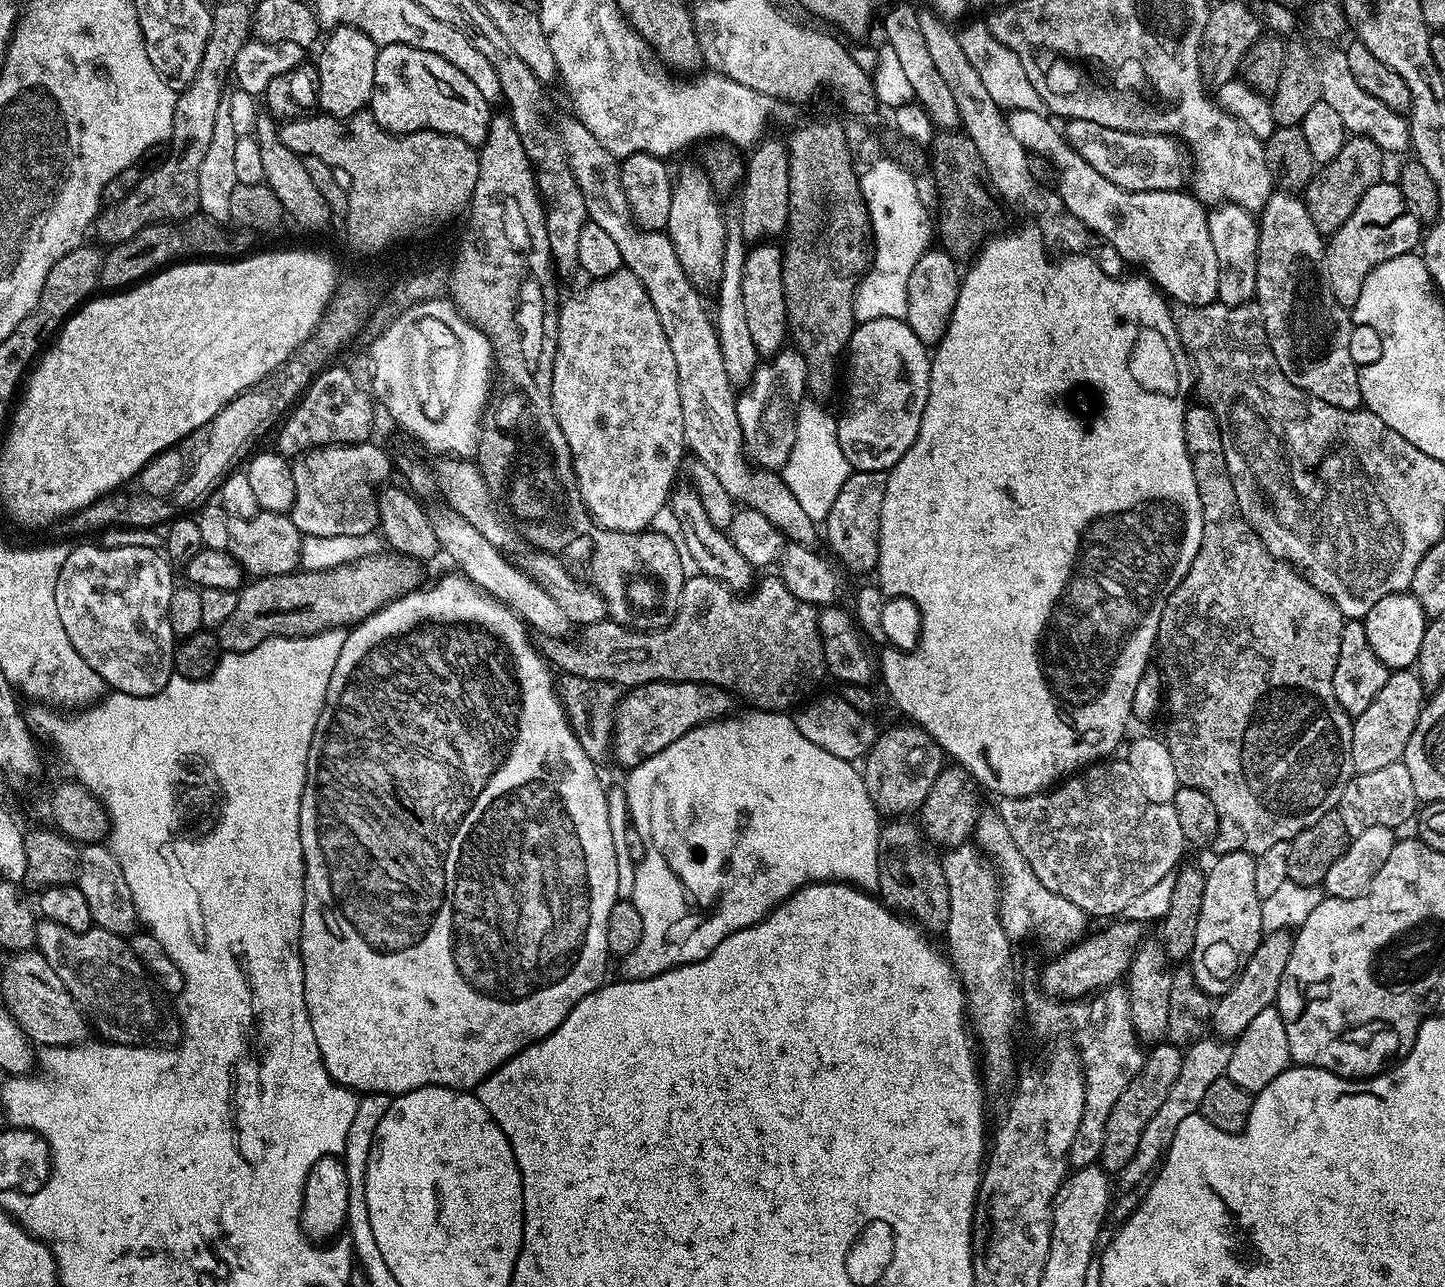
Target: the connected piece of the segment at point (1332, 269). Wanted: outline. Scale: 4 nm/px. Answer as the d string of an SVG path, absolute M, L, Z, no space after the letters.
M1399 183L1370 186L1357 209L1326 244L1326 279L1336 301L1345 306L1355 305L1364 284L1368 283L1368 275L1379 264L1407 252L1415 253L1422 244L1420 224L1422 218L1402 194Z

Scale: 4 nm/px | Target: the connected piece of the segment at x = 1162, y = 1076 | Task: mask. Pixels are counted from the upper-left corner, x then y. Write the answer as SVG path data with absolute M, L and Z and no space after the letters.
M1160 1042L1155 1045L1156 1048L1145 1059L1140 1073L1130 1082L1128 1088L1116 1101L1110 1113L1110 1123L1108 1134L1104 1138L1104 1161L1103 1167L1109 1173L1119 1173L1121 1168L1125 1168L1134 1158L1138 1150L1138 1142L1142 1142L1142 1134L1146 1126L1154 1118L1158 1110L1162 1110L1162 1102L1168 1100L1170 1090L1174 1082L1178 1082L1178 1074L1182 1070L1184 1061L1184 1052L1176 1049L1169 1042Z

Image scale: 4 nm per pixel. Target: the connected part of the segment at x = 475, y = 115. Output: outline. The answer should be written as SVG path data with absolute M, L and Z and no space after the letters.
M385 44L377 51L370 111L372 117L388 132L446 132L449 136L462 138L467 144L480 146L488 137L488 128L494 119L494 112L488 108L491 108L490 102L482 98L482 90L478 90L475 82L437 52L415 48L409 44Z

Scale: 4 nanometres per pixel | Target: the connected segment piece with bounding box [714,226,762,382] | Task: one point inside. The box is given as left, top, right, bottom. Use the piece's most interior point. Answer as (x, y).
(739, 355)

